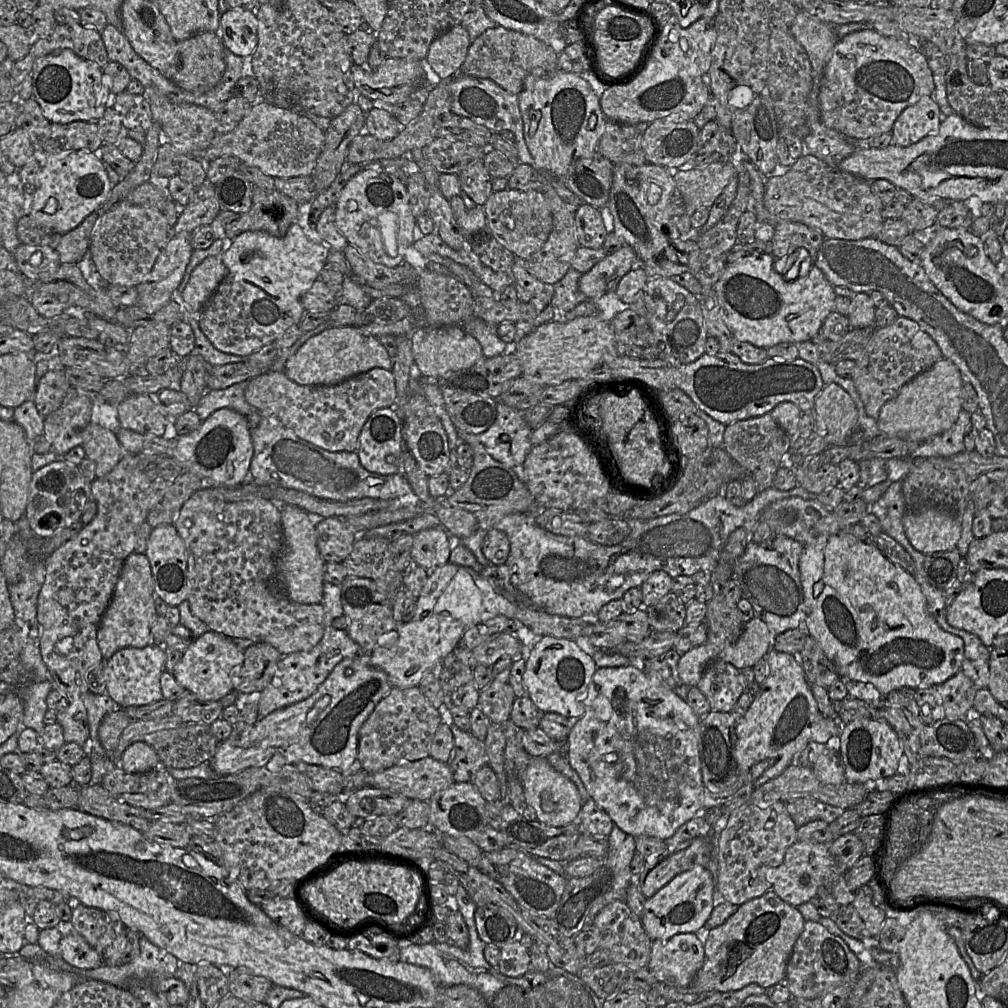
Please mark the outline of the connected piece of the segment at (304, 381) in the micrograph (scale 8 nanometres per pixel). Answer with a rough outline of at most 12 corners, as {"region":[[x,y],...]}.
{"region":[[360,326],[311,337],[283,373],[302,386],[392,371],[379,338]]}

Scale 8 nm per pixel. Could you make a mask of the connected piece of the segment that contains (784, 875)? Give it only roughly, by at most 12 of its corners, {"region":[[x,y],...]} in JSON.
{"region":[[796,841],[768,872],[771,890],[793,907],[827,888],[852,904],[828,844]]}

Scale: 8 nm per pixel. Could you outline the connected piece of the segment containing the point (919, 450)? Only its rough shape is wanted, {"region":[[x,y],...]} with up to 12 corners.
{"region":[[962,410],[949,430],[907,458],[951,457],[965,451],[971,414]]}

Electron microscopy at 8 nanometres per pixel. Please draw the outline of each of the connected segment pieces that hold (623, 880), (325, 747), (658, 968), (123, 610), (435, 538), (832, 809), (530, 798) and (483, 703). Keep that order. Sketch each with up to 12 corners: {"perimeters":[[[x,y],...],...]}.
{"perimeters":[[[614,824],[605,864],[613,880],[592,904],[585,929],[606,905],[625,900],[635,837]],[[369,653],[306,699],[238,720],[209,763],[360,771],[359,730],[392,687]],[[695,933],[654,940],[648,969],[689,988],[705,959]],[[144,553],[124,561],[99,624],[104,661],[153,643],[154,580]],[[442,525],[413,536],[412,566],[431,571],[449,561]],[[811,798],[784,804],[797,828],[830,824],[845,809]],[[530,756],[524,798],[551,827],[577,822],[577,786],[547,757]],[[492,680],[478,707],[491,723],[510,719],[516,696],[510,683]]]}

